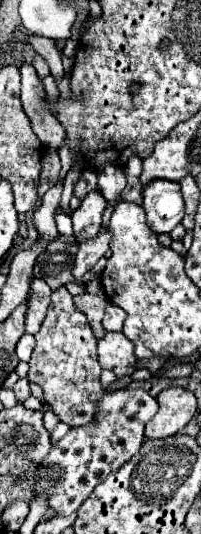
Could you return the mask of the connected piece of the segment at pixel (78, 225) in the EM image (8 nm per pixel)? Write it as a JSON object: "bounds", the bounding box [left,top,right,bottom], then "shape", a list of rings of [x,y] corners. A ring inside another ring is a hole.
{"bounds":[73,189,107,243],"shape":[[[97,189],[97,191],[91,191],[81,201],[81,207],[77,211],[73,211],[73,231],[75,231],[75,239],[79,243],[93,239],[99,233],[105,203],[107,203],[105,197]]]}

